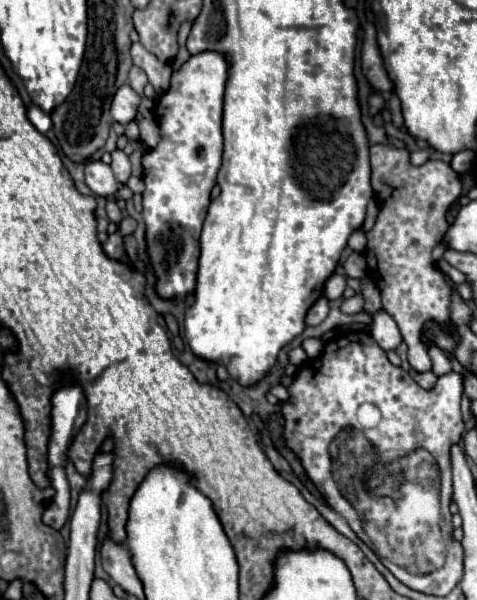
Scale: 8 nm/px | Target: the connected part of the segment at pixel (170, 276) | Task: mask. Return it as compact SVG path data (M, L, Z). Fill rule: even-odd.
M201 52L201 54L197 54L197 56L191 56L191 58L181 66L181 70L173 74L169 90L159 98L157 108L155 108L155 114L157 114L157 120L159 120L159 130L161 130L161 142L159 142L157 148L149 150L149 152L143 156L143 170L145 170L143 180L145 180L145 186L147 186L145 192L143 192L143 218L145 218L145 224L147 224L147 250L149 250L151 264L153 264L155 276L157 276L157 292L159 292L161 296L165 296L165 298L185 296L187 292L193 292L193 288L195 288L195 276L197 276L199 258L199 234L201 234L201 226L203 226L203 220L205 220L205 214L207 214L209 194L211 194L211 188L215 186L215 176L217 176L219 166L222 164L222 115L225 82L227 82L227 64L225 64L225 58L223 58L219 52Z

